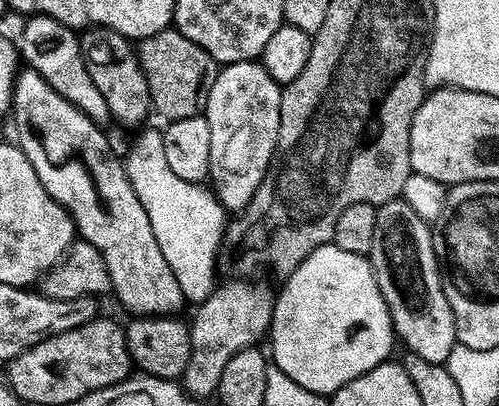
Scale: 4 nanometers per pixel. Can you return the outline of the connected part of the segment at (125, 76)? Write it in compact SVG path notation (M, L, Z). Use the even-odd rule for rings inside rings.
M92 27L83 30L80 42L88 73L92 77L92 81L96 81L96 89L100 89L104 101L108 101L108 109L112 119L123 123L126 127L135 126L134 128L137 128L142 125L137 125L137 123L145 121L146 114L149 113L150 107L152 108L152 100L146 75L138 63L135 44L126 36L107 27Z

